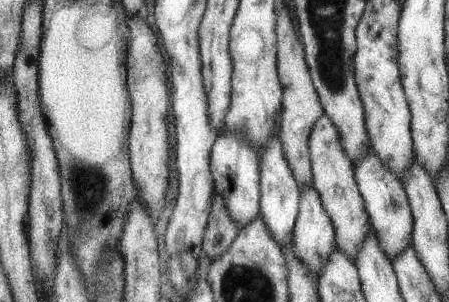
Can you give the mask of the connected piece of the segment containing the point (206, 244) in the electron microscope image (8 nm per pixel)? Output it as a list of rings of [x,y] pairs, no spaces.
[[[214,191],[203,230],[201,253],[211,260],[218,260],[233,243],[238,231],[239,228],[228,214],[222,197]]]

